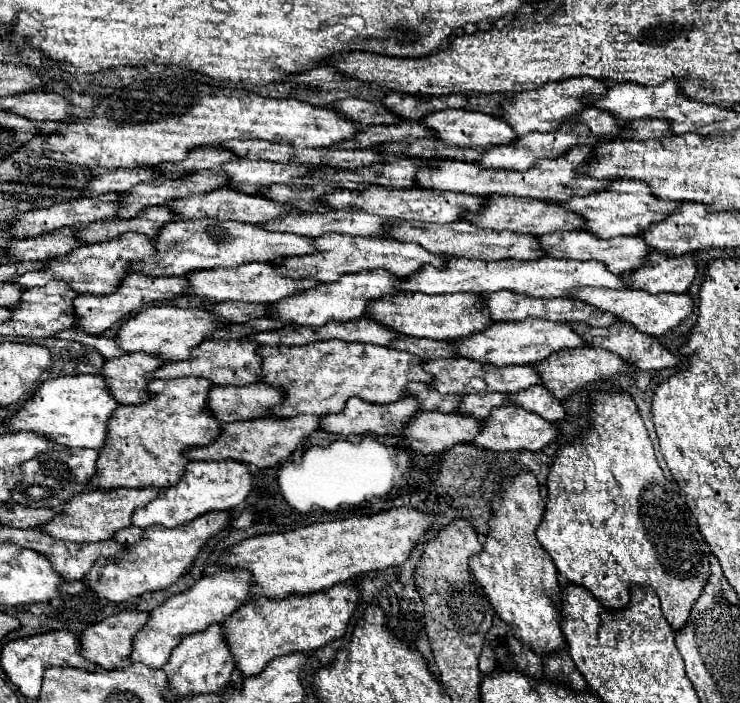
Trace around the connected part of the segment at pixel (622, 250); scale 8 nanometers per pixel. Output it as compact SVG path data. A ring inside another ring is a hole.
M564 231L564 233L548 233L538 237L540 249L546 257L552 259L576 259L576 261L600 261L606 263L606 269L612 273L628 273L642 265L642 259L650 253L644 245L644 239L638 237L612 237L612 239L594 239L594 235L586 235L586 231Z

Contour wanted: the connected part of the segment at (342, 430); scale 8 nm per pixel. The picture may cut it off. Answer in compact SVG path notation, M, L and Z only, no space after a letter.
M352 397L346 401L344 409L336 415L326 415L320 419L320 429L326 433L336 433L336 435L396 435L402 431L404 423L412 419L412 415L418 411L418 401L414 397L402 397L394 403L388 405L374 405L366 403L358 397Z

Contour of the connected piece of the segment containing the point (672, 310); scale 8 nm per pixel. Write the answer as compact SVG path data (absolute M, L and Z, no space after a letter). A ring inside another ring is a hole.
M580 287L576 291L570 291L570 299L584 301L604 313L614 315L616 319L634 325L638 331L646 335L664 335L666 331L674 329L682 319L686 319L692 313L692 297L688 293L684 295L650 295L646 291L638 289L622 289L622 291L594 291L594 287Z

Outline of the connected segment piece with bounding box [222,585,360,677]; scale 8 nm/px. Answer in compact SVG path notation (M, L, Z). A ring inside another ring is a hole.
M334 585L326 591L308 595L290 595L280 601L258 597L242 605L240 609L234 611L234 615L230 615L222 623L226 645L230 647L236 669L244 677L254 677L274 657L290 653L310 653L330 643L332 639L342 637L358 605L352 603L350 597L360 597L360 591L350 585Z

